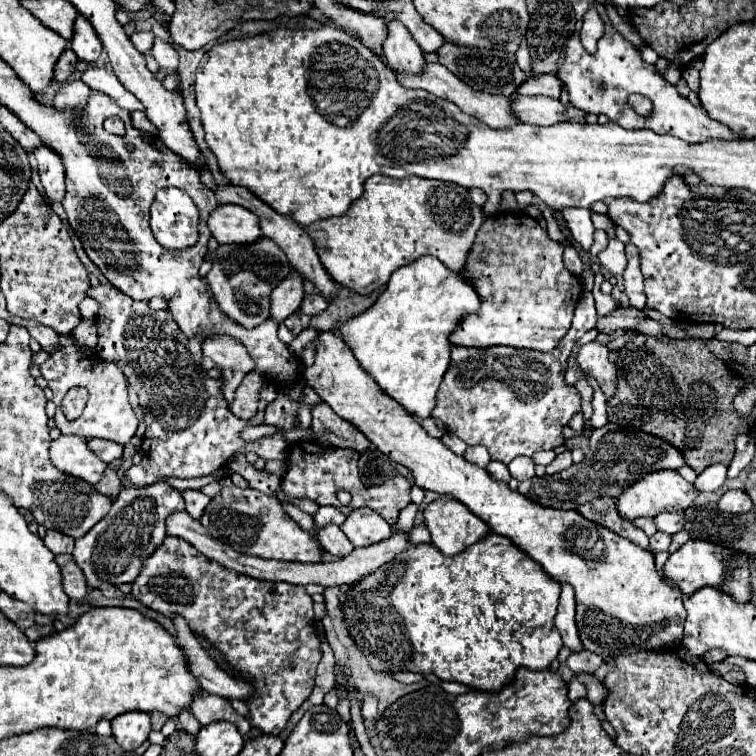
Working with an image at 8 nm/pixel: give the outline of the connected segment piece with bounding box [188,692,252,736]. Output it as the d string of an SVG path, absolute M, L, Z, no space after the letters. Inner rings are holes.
M196 692L188 710L194 714L194 718L198 718L200 724L210 724L210 722L218 722L218 720L226 720L236 724L238 732L246 736L246 732L252 728L250 722L244 716L238 716L234 712L234 708L230 706L230 702L222 696L214 696L208 692Z

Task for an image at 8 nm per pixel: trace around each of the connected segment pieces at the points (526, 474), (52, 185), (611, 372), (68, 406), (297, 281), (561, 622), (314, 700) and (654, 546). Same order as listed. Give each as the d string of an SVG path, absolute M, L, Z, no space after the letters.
M518 456L514 458L510 464L508 464L508 470L510 470L510 476L516 478L518 482L522 480L530 480L534 474L534 462L532 458L524 458L524 456Z
M36 146L34 156L38 160L38 172L40 172L40 182L44 186L44 200L46 204L62 202L64 198L64 168L62 160L50 148L46 146Z
M588 342L580 348L576 356L576 364L582 368L582 372L590 378L594 378L604 392L607 399L614 395L614 378L616 378L616 368L608 360L608 350L598 344L598 342Z
M72 388L72 390L68 390L68 394L64 396L64 408L62 408L64 416L68 420L80 418L80 414L82 414L82 410L86 406L86 400L88 400L88 392L84 388Z
M300 274L286 276L272 292L272 320L284 322L294 314L304 298L304 278Z
M560 582L560 604L558 604L558 612L554 616L554 626L560 630L564 646L568 646L572 652L582 650L582 642L578 638L578 628L574 622L574 590L570 584Z
M324 630L318 632L320 634L320 642L322 642L322 660L316 668L316 684L314 684L314 690L308 698L308 702L304 706L300 706L300 710L296 710L288 722L288 730L302 718L302 714L310 708L310 706L316 706L324 700L324 694L330 692L334 688L334 654L332 654L332 648L330 644L326 642L326 636L324 636Z
M656 532L652 538L650 538L650 550L652 552L658 552L658 550L668 550L670 546L670 534L666 532Z

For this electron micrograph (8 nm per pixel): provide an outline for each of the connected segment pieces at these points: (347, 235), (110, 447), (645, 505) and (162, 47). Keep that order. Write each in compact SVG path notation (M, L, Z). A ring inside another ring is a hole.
M370 176L364 184L364 194L350 206L350 210L344 216L320 220L318 224L310 224L308 234L316 246L316 252L320 256L322 266L330 274L330 278L350 288L356 294L372 294L376 288L386 286L390 280L390 274L402 266L412 264L420 256L436 256L446 268L452 272L460 272L460 268L466 262L468 250L476 238L478 228L482 226L484 216L482 208L476 206L470 200L470 194L466 188L442 180L428 180L428 178L390 178L390 176Z
M92 438L88 444L90 444L90 448L94 448L94 452L96 452L104 462L114 462L114 460L122 458L122 454L124 454L124 446L112 442L112 440Z
M662 470L650 472L632 486L628 486L626 492L622 492L620 498L616 500L616 508L624 520L634 520L640 516L656 516L660 512L682 512L694 502L696 496L698 490L690 482L686 482L676 470Z
M154 38L154 46L152 46L150 54L156 58L156 62L160 64L162 70L166 70L166 72L176 72L178 70L178 54L176 54L176 50L170 42Z

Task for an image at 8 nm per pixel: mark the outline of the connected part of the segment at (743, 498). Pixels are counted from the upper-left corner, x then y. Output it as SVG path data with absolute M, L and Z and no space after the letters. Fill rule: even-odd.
M730 490L730 492L726 492L726 494L720 498L718 506L720 506L722 512L744 514L744 512L752 510L754 504L752 504L752 498L750 498L746 492L742 492L742 490Z

